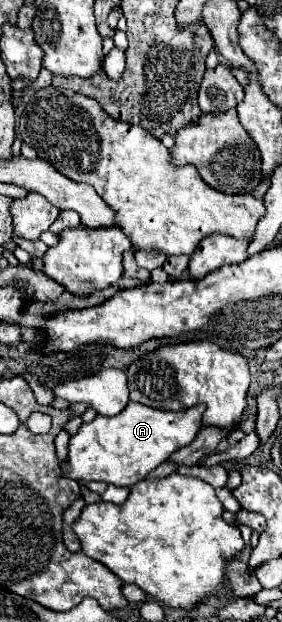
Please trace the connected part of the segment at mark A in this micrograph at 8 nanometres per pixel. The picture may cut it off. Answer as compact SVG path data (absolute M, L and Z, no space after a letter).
M128 402L118 416L108 418L98 414L92 422L82 424L78 434L70 438L68 462L62 464L62 472L82 484L102 480L106 484L130 488L144 480L156 466L166 462L176 450L188 446L196 438L202 426L204 408L204 404L196 404L182 412L170 412Z

